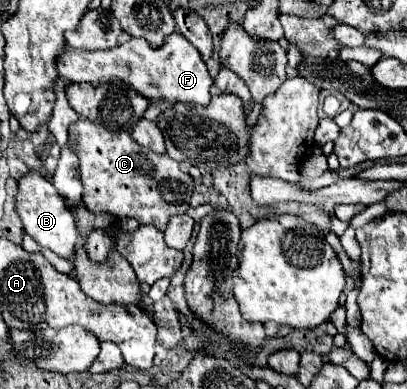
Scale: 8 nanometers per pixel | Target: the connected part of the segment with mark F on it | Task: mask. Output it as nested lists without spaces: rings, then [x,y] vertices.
[[[172,33],[164,39],[162,47],[152,47],[146,39],[130,39],[108,51],[74,51],[66,47],[58,55],[58,73],[72,83],[110,83],[112,79],[122,79],[128,87],[138,91],[150,101],[170,101],[170,103],[192,103],[208,105],[212,77],[202,61],[202,55],[194,51],[192,43],[186,43],[180,33]]]

